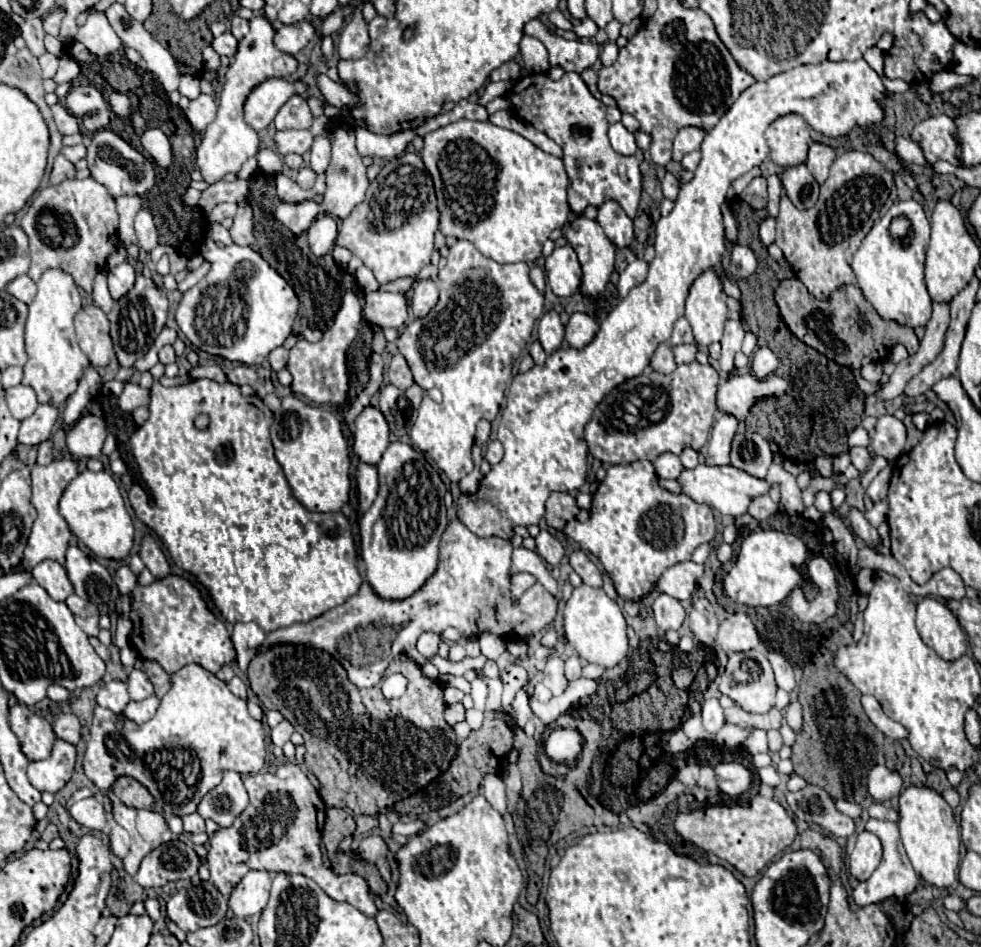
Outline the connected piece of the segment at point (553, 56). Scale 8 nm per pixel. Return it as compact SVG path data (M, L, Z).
M530 19L524 25L524 33L540 39L544 47L548 49L548 61L550 67L562 67L564 71L576 71L582 73L584 69L592 67L598 61L600 45L594 41L566 41L562 37L554 37L548 33L548 27L538 21Z

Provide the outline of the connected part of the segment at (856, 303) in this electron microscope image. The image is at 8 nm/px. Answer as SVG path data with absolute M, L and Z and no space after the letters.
M796 277L782 279L778 289L774 291L776 305L780 307L782 321L790 329L794 337L798 337L804 345L816 349L828 359L846 365L850 369L860 369L864 357L872 361L886 361L892 345L902 343L910 355L918 351L918 337L914 329L898 325L896 321L882 319L876 309L866 301L858 285L844 285L830 295L826 301L818 301Z

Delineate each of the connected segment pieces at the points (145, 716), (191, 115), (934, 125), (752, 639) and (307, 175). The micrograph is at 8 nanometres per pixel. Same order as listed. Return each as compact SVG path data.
M152 695L152 697L148 697L148 699L144 699L144 701L130 701L128 705L126 705L126 709L122 711L122 717L126 717L126 719L130 719L130 721L134 721L134 723L138 723L138 725L142 725L142 723L146 723L150 717L154 717L154 713L156 713L156 709L158 709L158 697L156 695Z
M200 95L198 99L190 101L186 109L186 119L194 127L194 131L204 131L216 117L216 101L210 95Z
M934 115L918 123L918 127L914 127L912 131L912 141L922 147L930 163L938 159L946 159L952 163L956 159L956 123L948 115Z
M734 613L720 623L716 645L724 651L748 651L760 643L756 627L746 613Z
M302 167L296 175L296 183L304 189L310 189L314 185L314 181L316 181L316 173L310 167Z

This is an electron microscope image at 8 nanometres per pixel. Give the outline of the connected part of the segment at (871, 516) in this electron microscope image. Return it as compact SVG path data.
M882 501L882 503L876 503L874 509L872 509L872 511L866 511L864 515L866 515L866 519L868 519L874 527L878 527L880 523L884 523L884 521L886 521L886 505L884 505L884 501Z

